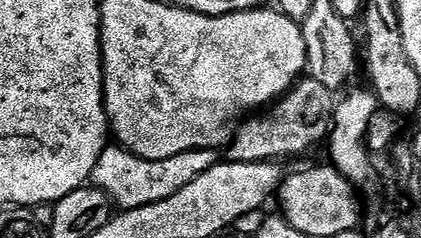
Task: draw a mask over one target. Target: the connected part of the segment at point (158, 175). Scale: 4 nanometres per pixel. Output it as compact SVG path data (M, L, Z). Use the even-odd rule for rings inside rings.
M123 145L105 146L102 157L98 157L98 165L94 165L91 186L107 193L117 208L129 211L142 205L154 205L154 201L166 201L166 197L178 193L178 189L190 185L194 177L206 173L218 161L213 148L203 147L197 151L178 153L174 157L166 157L162 161L150 161Z

